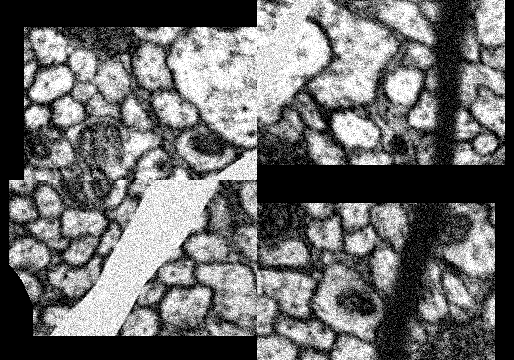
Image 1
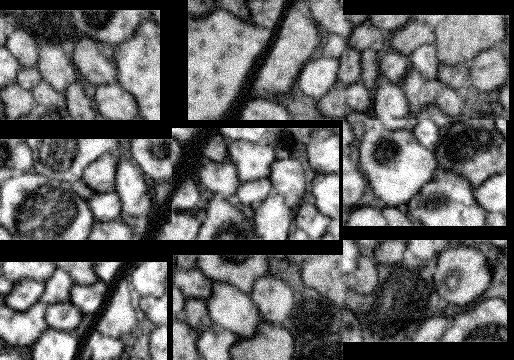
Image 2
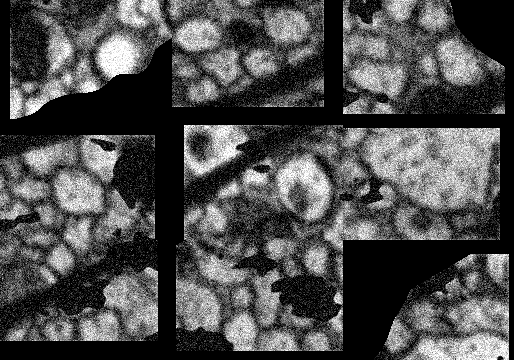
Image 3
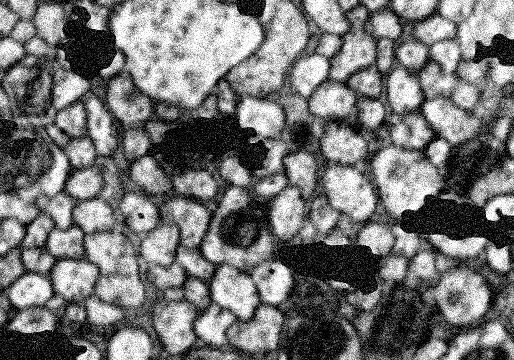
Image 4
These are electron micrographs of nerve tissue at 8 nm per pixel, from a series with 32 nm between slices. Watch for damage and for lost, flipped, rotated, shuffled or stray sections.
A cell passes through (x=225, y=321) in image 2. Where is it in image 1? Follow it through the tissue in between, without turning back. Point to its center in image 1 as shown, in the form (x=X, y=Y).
(x=356, y=358)

